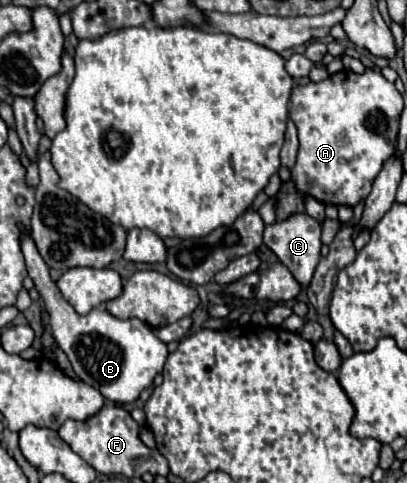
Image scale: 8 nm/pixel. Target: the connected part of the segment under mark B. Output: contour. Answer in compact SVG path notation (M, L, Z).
M28 234L22 236L22 252L26 258L28 274L34 280L34 288L38 290L48 312L50 332L58 346L66 352L76 376L82 382L100 390L106 400L112 400L116 404L134 402L140 392L152 384L156 374L162 372L162 366L168 358L166 344L158 340L154 330L138 318L120 320L104 308L94 308L86 316L76 314L74 308L62 298L56 282L50 278L48 266L44 264L42 256L34 246L34 240Z

